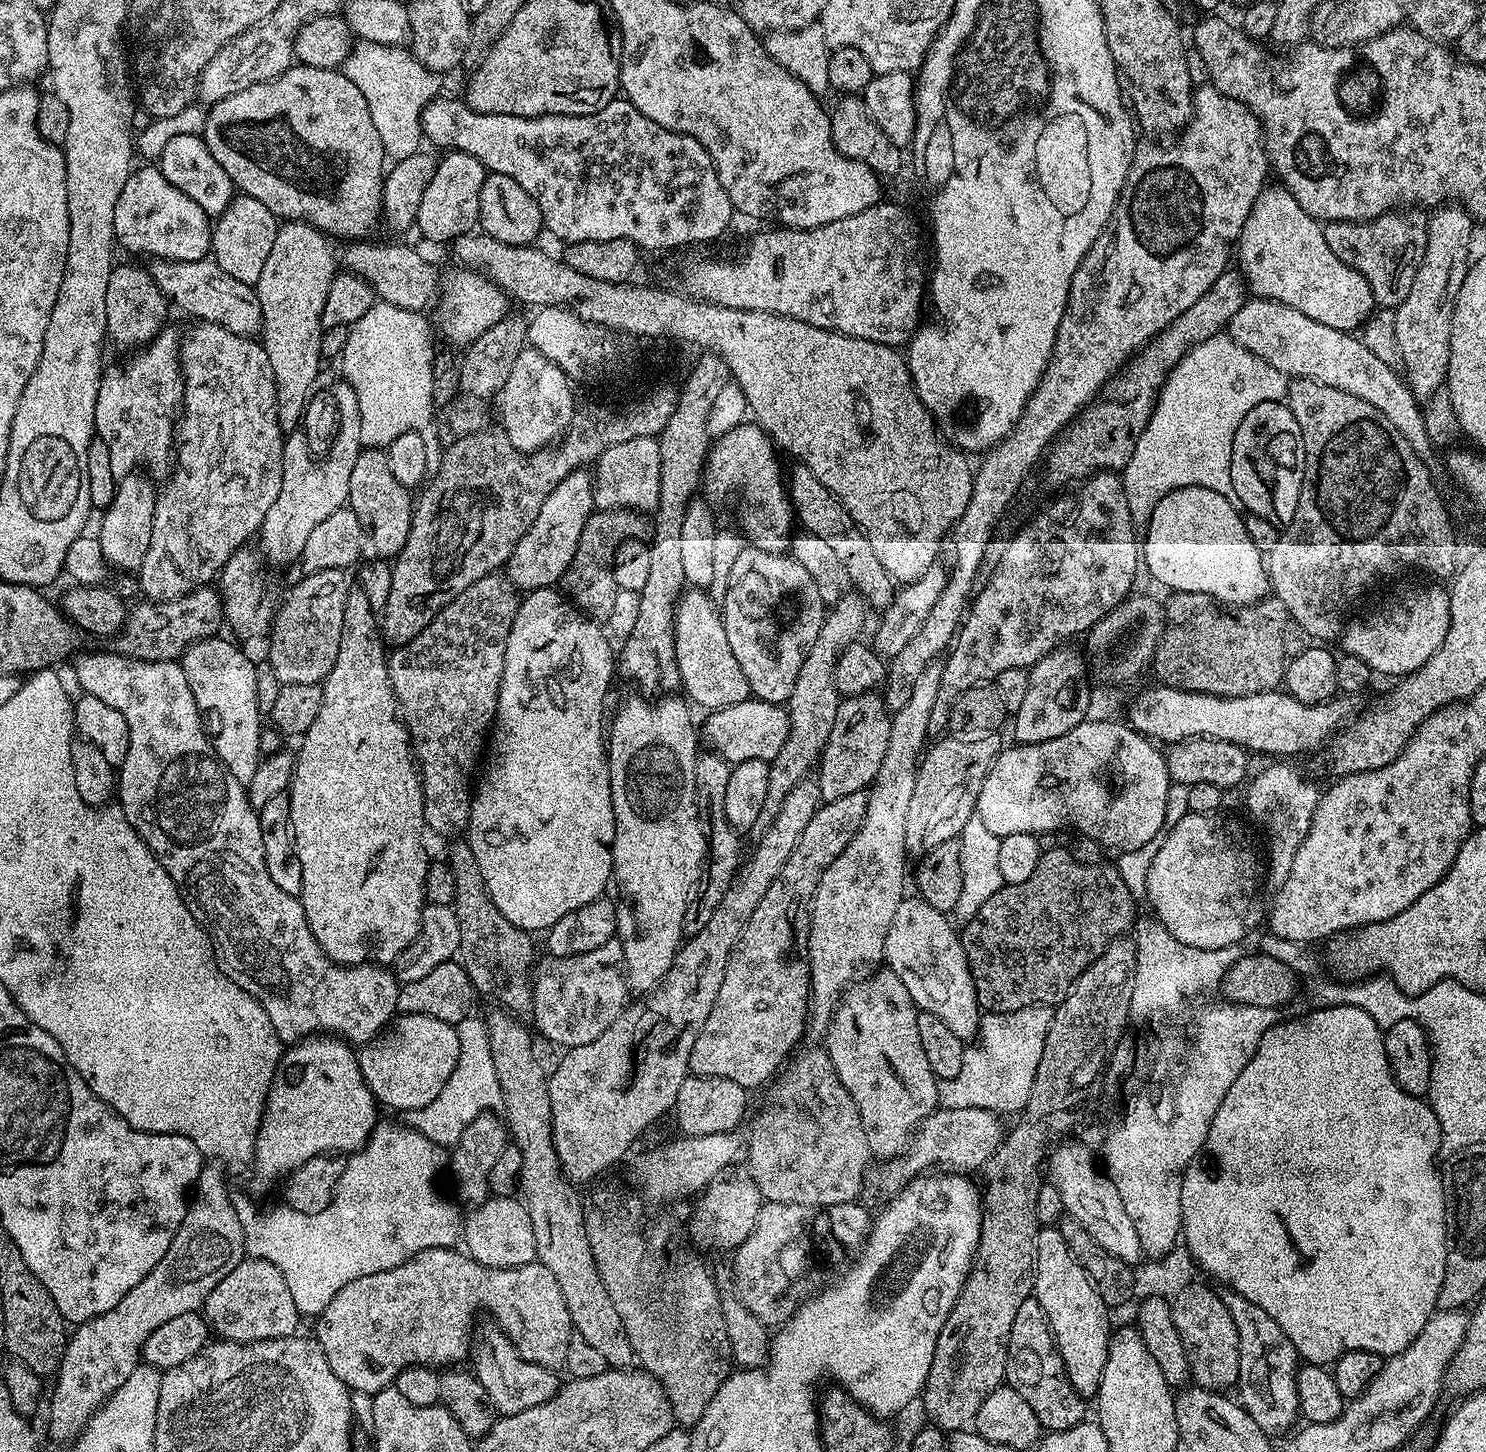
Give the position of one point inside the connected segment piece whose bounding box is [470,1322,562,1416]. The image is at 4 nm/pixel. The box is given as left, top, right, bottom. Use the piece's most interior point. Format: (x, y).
(514, 1383)

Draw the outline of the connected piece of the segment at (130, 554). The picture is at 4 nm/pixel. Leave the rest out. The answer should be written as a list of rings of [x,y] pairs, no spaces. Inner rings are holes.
[[[140,474],[123,477],[116,485],[116,497],[108,508],[103,509],[98,539],[104,563],[112,568],[114,566],[124,572],[135,573],[142,566],[142,558],[146,558],[146,550],[150,550],[150,530],[154,526],[158,492],[151,484],[153,481],[148,480],[143,480]]]

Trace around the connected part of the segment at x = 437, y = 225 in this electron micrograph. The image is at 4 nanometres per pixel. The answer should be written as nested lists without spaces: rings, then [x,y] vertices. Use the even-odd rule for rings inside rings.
[[[449,151],[441,155],[434,170],[434,178],[430,178],[426,194],[422,194],[415,227],[420,228],[426,239],[433,240],[436,244],[442,243],[443,240],[451,242],[471,233],[480,218],[480,195],[485,175],[486,170],[482,162],[478,162],[478,158],[470,154]]]

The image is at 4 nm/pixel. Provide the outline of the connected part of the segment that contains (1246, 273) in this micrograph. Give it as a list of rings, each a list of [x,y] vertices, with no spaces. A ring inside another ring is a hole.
[[[1265,186],[1258,194],[1250,214],[1240,231],[1238,252],[1240,248],[1239,271],[1251,295],[1265,300],[1277,300],[1286,306],[1294,306],[1294,310],[1302,310],[1309,314],[1324,314],[1320,312],[1364,312],[1373,307],[1374,301],[1370,296],[1370,286],[1358,270],[1350,270],[1342,258],[1330,251],[1326,246],[1326,238],[1321,221],[1314,219],[1283,186]]]

